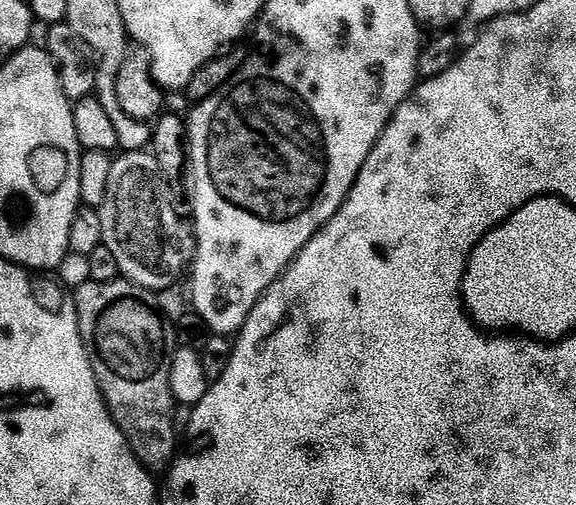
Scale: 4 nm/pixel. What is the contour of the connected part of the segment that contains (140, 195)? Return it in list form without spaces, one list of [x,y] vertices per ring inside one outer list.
[[[150,151],[123,152],[116,155],[109,170],[109,187],[105,189],[105,202],[99,208],[103,244],[117,261],[120,277],[148,290],[172,287],[179,275],[188,271],[195,259],[195,234],[179,221],[171,200],[167,197],[168,189],[159,174],[159,167]]]

